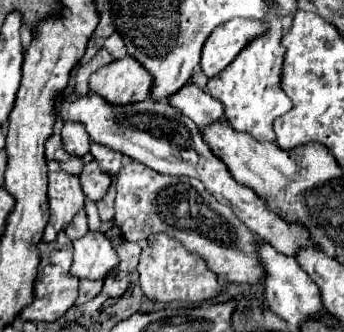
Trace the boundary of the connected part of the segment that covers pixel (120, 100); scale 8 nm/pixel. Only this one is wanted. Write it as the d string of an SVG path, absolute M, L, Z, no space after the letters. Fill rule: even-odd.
M129 55L89 77L89 93L101 95L111 105L139 103L149 97L147 89L151 89L151 75Z

